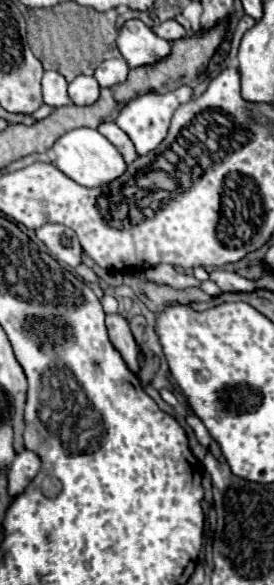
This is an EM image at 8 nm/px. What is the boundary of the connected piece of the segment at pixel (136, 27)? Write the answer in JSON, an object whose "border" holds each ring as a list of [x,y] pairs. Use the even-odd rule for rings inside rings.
{"border":[[[131,19],[121,27],[121,35],[117,37],[117,47],[129,67],[153,65],[169,57],[171,43],[155,35],[143,21]]]}

